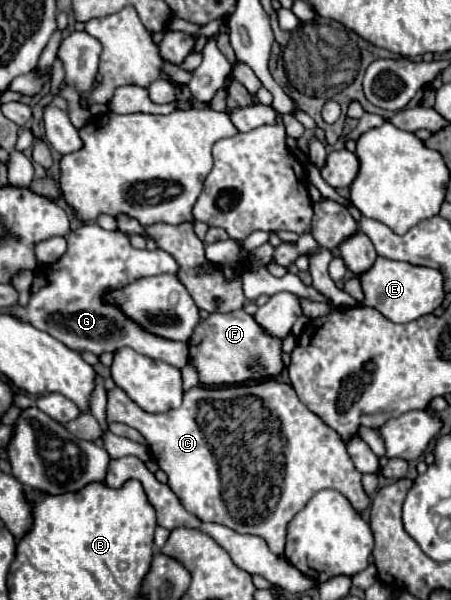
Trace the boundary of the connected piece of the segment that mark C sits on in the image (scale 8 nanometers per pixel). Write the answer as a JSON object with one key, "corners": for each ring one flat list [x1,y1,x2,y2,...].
{"corners":[[280,380,252,386,196,386,184,394,180,408,164,414,144,412,120,388,114,388,108,392,108,420,128,424,144,436,152,456,156,456,160,470,168,474,168,484,184,502,186,510,204,522,218,522,240,534,260,536,278,556,284,554,290,520,308,504,312,494,332,488,344,494,360,514,370,506,370,498,360,484,362,474,352,464,344,440,298,400,292,386]]}

